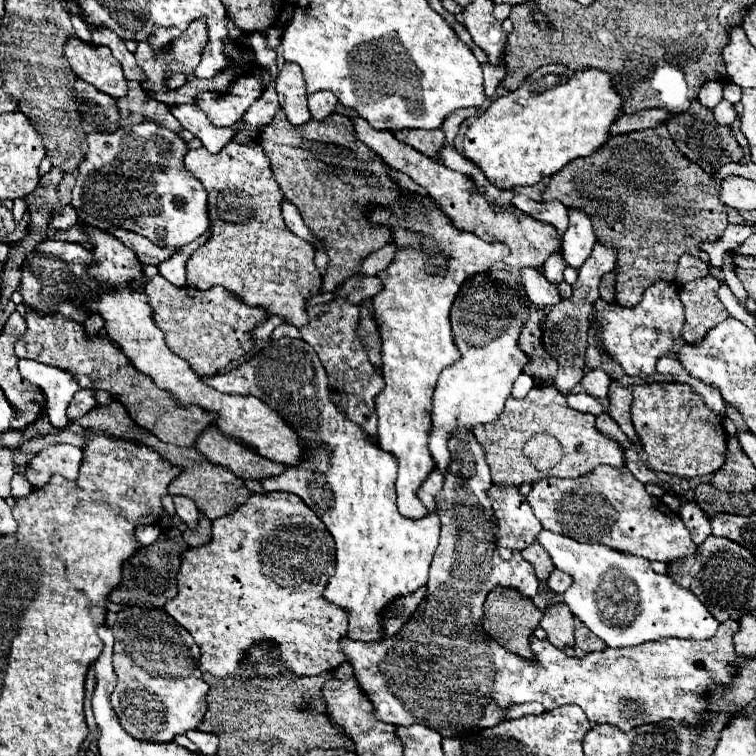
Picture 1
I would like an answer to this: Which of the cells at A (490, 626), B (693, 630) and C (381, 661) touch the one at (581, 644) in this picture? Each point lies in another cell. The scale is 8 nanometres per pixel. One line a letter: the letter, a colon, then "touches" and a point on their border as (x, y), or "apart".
A: apart
B: touches (591, 631)
C: touches (589, 652)

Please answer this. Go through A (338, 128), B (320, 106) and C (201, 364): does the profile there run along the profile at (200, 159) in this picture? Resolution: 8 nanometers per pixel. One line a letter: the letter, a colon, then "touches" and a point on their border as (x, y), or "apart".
A: touches (271, 169)
B: apart
C: touches (232, 294)

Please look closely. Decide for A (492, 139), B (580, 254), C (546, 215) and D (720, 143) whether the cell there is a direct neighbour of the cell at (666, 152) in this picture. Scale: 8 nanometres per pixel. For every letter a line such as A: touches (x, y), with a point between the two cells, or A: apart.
A: touches (590, 153)
B: touches (587, 217)
C: touches (555, 199)
D: touches (681, 150)

